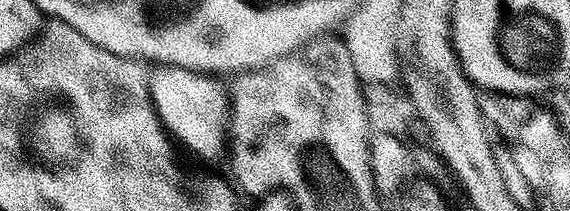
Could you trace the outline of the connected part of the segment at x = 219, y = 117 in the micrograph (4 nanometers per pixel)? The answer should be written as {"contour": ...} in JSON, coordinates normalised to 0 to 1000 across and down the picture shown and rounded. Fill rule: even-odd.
{"contour":[[[275,308],[265,336],[260,412],[267,488],[289,616],[318,697],[372,768],[396,711],[396,583],[404,555],[404,464],[384,365],[365,341],[328,332],[318,313]]]}

